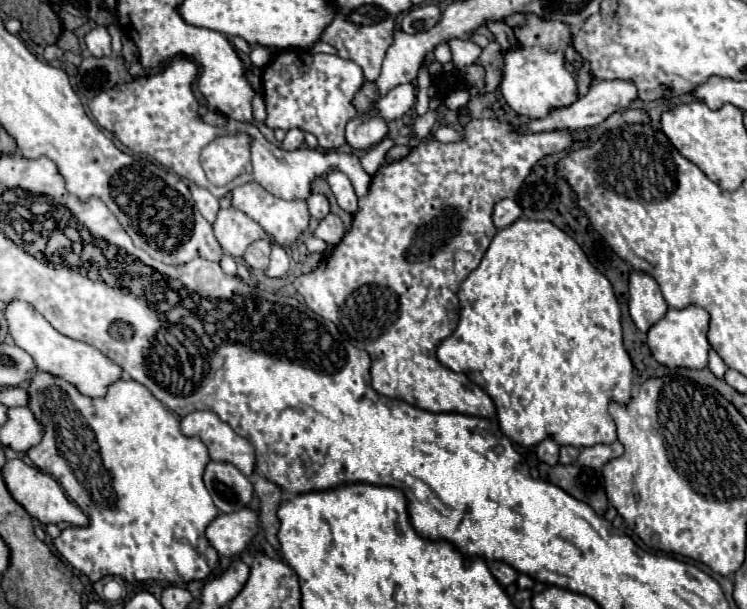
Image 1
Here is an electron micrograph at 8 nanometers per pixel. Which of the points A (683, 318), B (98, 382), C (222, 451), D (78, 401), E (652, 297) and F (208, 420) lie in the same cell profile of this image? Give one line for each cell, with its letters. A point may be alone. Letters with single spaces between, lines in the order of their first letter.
A
B
C F
D
E

